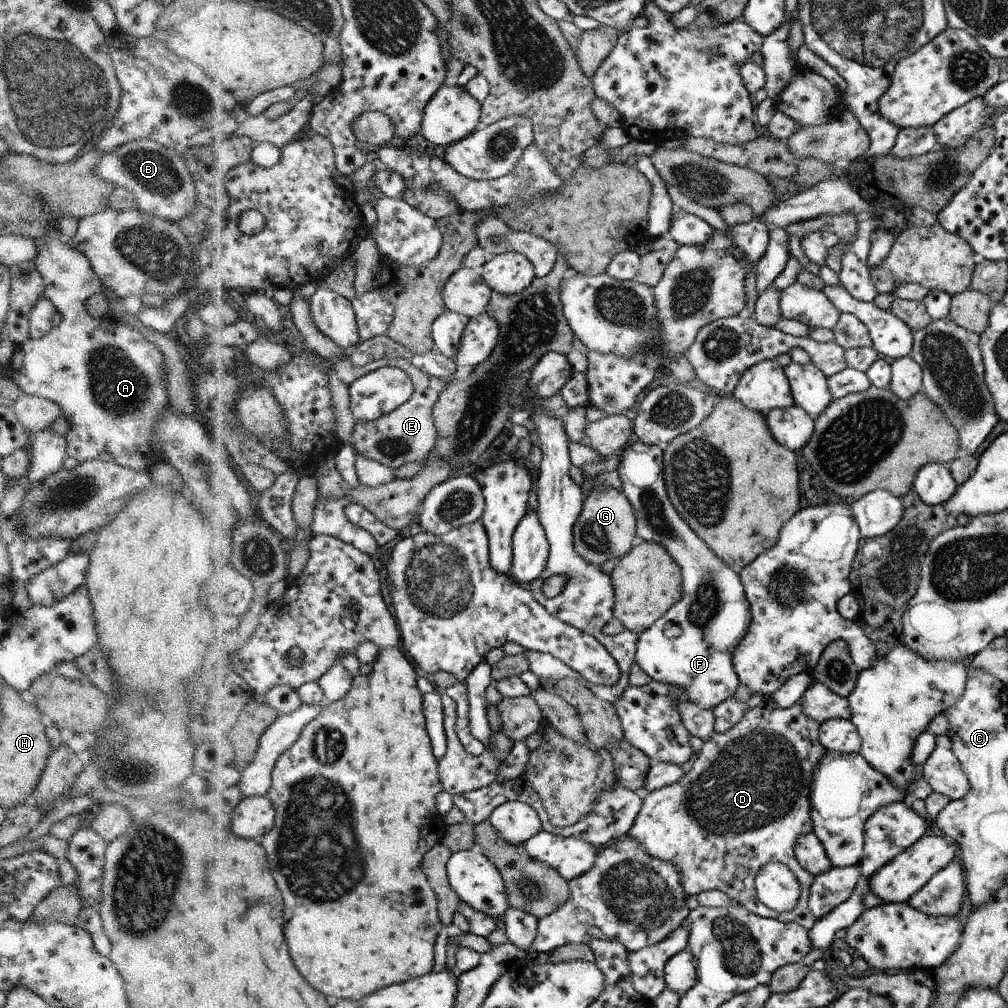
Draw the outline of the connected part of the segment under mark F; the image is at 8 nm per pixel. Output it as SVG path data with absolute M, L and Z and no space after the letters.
M636 440L619 453L620 462L616 471L621 475L621 492L632 502L636 512L637 536L648 542L662 544L669 550L670 556L682 568L684 593L692 594L696 600L692 604L674 604L674 608L670 607L670 612L666 611L666 616L662 615L648 631L639 634L637 662L653 681L680 686L686 690L690 702L698 704L704 710L713 710L718 704L734 697L741 683L733 658L738 644L749 632L753 613L740 574L730 568L716 552L712 552L674 508L665 485L664 454L664 449L658 445L648 445Z

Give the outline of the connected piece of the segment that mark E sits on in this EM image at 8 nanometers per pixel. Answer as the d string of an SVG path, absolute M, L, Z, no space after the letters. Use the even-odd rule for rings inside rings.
M402 357L372 360L368 366L358 366L351 359L337 360L332 369L336 371L338 378L342 378L344 383L351 386L363 376L386 366L400 367L410 374L415 384L413 397L392 414L387 414L376 421L360 421L355 428L352 445L358 454L362 454L366 458L372 458L372 460L381 462L393 469L398 469L410 463L426 463L438 448L441 429L438 428L437 422L437 404L441 402L442 395L445 394L449 382L424 372L412 361Z

